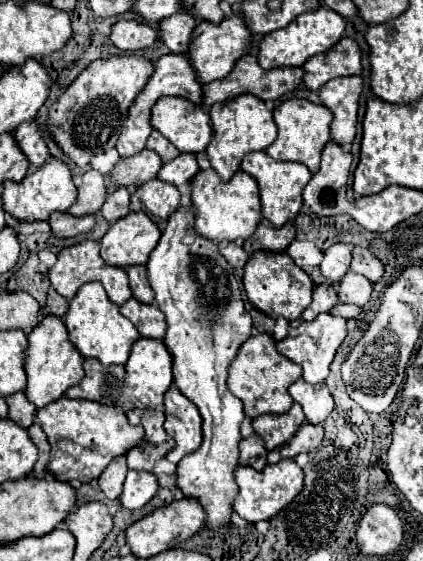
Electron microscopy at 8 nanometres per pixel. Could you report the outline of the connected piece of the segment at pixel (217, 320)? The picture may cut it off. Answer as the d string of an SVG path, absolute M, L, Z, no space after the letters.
M193 208L177 210L169 218L157 248L149 256L147 274L155 292L155 304L167 320L167 334L163 340L169 354L173 356L173 380L177 388L199 408L203 418L203 444L199 446L199 450L185 456L181 464L177 464L177 488L181 488L185 498L195 498L203 506L207 514L205 528L215 532L225 530L231 526L233 498L237 498L237 482L233 480L233 470L239 464L239 428L245 418L243 402L227 390L225 380L229 364L235 360L241 344L251 336L251 316L245 312L237 278L229 262L223 258L217 242L211 242L209 238L203 238L195 232Z

